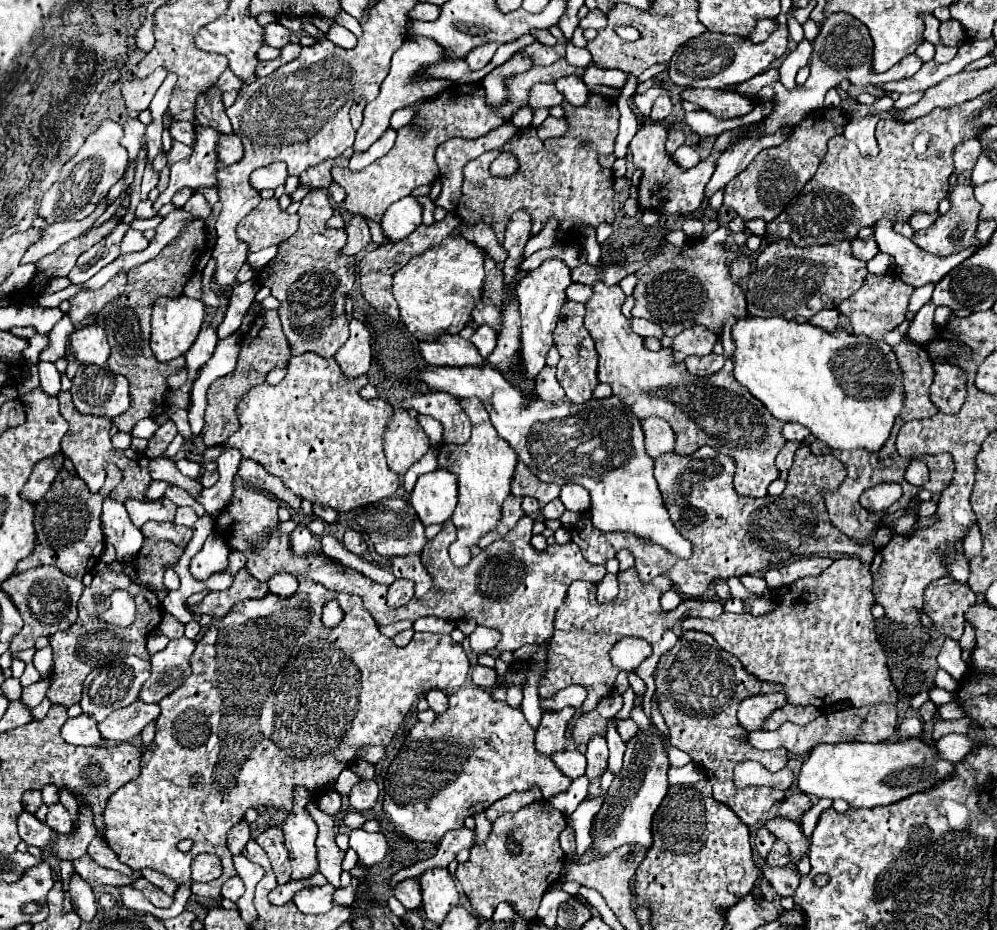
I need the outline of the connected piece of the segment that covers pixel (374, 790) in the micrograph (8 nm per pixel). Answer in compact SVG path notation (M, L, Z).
M366 780L358 782L356 786L352 786L352 790L348 794L350 806L354 810L358 810L358 812L372 808L376 804L376 798L378 798L378 786L376 786L374 780L370 780L370 782L366 782Z

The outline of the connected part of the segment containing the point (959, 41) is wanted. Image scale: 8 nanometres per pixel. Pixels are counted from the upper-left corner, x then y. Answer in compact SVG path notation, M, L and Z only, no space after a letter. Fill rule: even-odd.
M946 20L940 24L940 41L946 46L962 46L968 38L964 34L964 26L956 20Z

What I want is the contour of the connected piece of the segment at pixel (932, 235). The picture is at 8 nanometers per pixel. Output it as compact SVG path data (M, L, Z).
M958 184L952 194L950 194L950 210L946 214L952 214L952 218L943 216L943 220L952 220L952 228L948 226L940 226L940 216L938 220L926 228L926 230L920 230L912 236L912 242L916 246L920 246L922 250L934 254L934 256L950 256L954 252L960 252L964 248L970 246L980 246L981 242L976 237L976 231L978 227L978 214L980 214L980 204L978 200L974 200L974 188L972 186L964 186L964 184Z

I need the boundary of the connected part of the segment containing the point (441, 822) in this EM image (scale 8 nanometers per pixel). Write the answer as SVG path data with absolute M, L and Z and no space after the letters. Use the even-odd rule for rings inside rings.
M464 686L450 696L448 710L438 714L432 724L416 722L406 740L388 766L384 778L384 804L382 810L396 826L398 832L418 842L438 842L446 832L464 826L466 816L484 812L496 800L512 794L526 792L538 786L542 796L548 800L572 784L568 776L562 776L548 756L542 756L534 748L534 728L526 722L518 708L506 702L494 702L492 696L478 686Z

